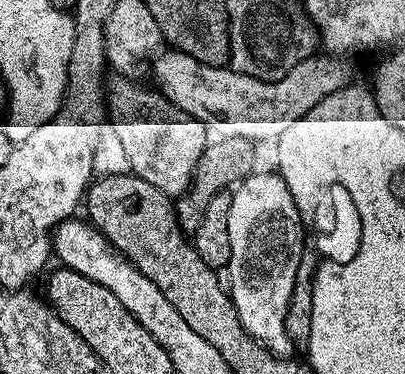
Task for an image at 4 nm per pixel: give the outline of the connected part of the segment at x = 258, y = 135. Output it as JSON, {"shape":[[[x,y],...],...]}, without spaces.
{"shape":[[[176,50],[162,51],[152,64],[156,87],[161,95],[201,120],[218,137],[235,136],[254,142],[273,142],[283,134],[283,130],[287,130],[287,126],[291,126],[291,122],[303,118],[316,104],[324,104],[328,96],[334,96],[346,87],[349,68],[341,60],[344,59],[333,54],[314,54],[278,80],[251,78],[229,66],[207,66]]]}

